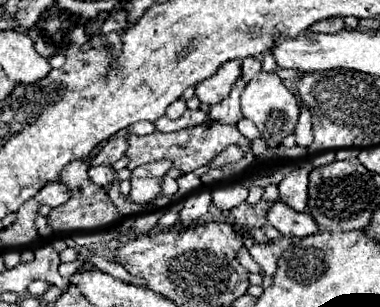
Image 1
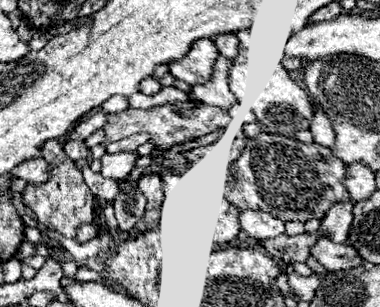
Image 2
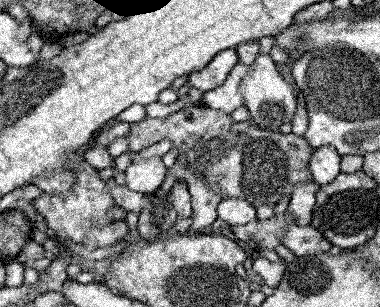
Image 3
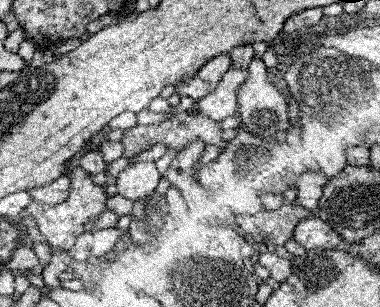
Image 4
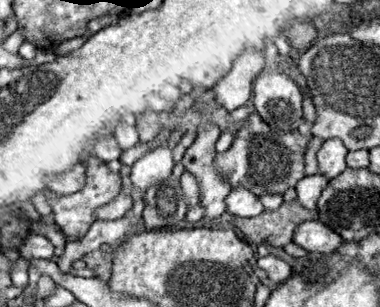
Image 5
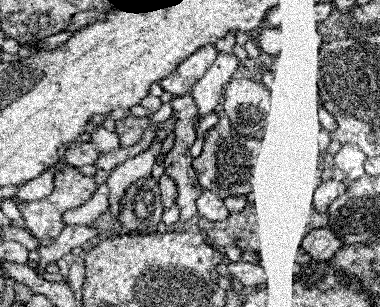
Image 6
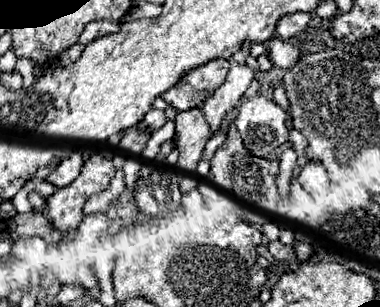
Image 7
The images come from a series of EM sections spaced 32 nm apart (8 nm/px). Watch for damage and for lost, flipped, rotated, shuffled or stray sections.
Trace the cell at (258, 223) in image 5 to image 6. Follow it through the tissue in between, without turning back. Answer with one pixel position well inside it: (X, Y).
(245, 231)

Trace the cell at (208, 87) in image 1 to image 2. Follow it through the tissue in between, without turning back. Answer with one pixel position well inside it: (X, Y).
(194, 70)

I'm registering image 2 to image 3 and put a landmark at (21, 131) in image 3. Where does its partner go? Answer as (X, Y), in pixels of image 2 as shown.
(2, 122)

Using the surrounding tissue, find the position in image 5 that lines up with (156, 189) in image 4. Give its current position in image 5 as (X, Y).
(170, 177)

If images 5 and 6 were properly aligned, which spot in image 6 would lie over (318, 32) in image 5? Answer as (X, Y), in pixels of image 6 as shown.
(323, 38)

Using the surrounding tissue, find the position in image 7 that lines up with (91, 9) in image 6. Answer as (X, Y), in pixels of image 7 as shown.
(102, 19)

